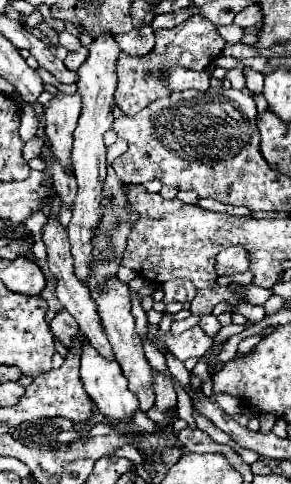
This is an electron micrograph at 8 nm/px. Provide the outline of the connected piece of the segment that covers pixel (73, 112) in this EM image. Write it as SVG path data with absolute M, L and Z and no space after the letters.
M58 92L48 104L46 104L46 136L52 144L54 156L64 164L72 166L70 162L70 146L72 146L72 134L74 126L78 124L80 114L80 96L78 92L66 94Z

